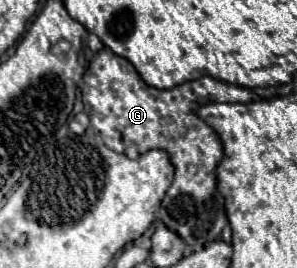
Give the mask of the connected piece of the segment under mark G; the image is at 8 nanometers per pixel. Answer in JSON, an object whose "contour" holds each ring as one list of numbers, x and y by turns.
{"contour":[[104,48,92,58,92,64,84,74,82,98,84,112,88,114,92,128,108,148,132,158,152,148,162,148,170,154,176,174,160,206,162,222,182,236,188,246,202,248,220,238,220,232,228,222,224,196,218,190,216,176,216,168,224,158,224,148,218,132,198,116,198,108,210,102,246,104,250,98,260,100,260,96,248,88,228,84,212,76,184,82,172,90,156,90,140,80,128,60]]}

